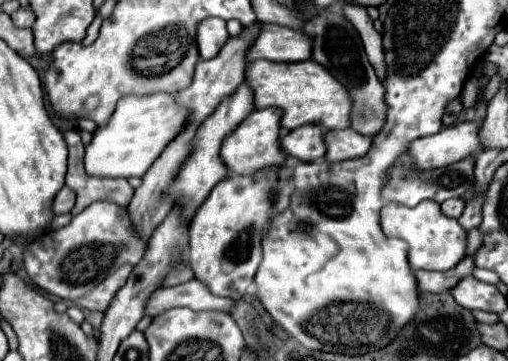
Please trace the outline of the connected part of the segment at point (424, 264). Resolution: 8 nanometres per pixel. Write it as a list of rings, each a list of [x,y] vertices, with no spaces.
[[[433,200],[421,202],[413,208],[405,204],[395,204],[389,202],[381,210],[381,228],[385,236],[395,236],[401,238],[409,244],[407,256],[409,256],[409,266],[413,270],[439,270],[445,272],[465,256],[465,230],[459,226],[455,218],[447,218],[439,204]]]

